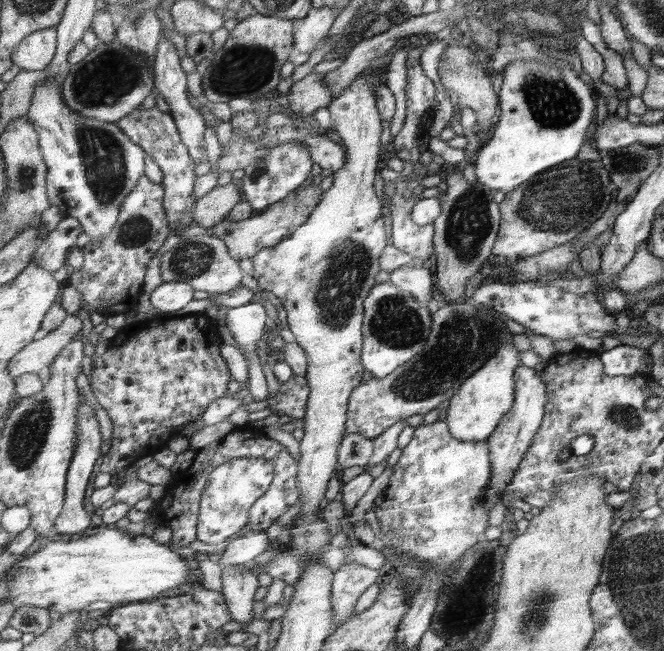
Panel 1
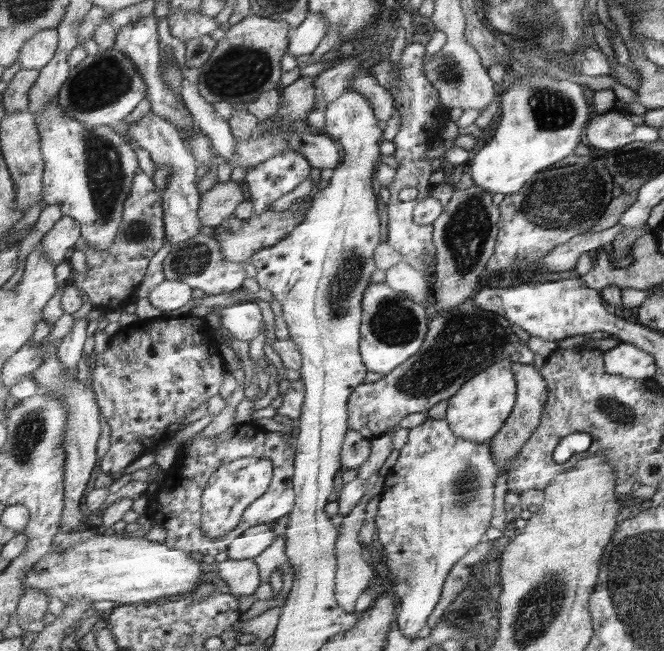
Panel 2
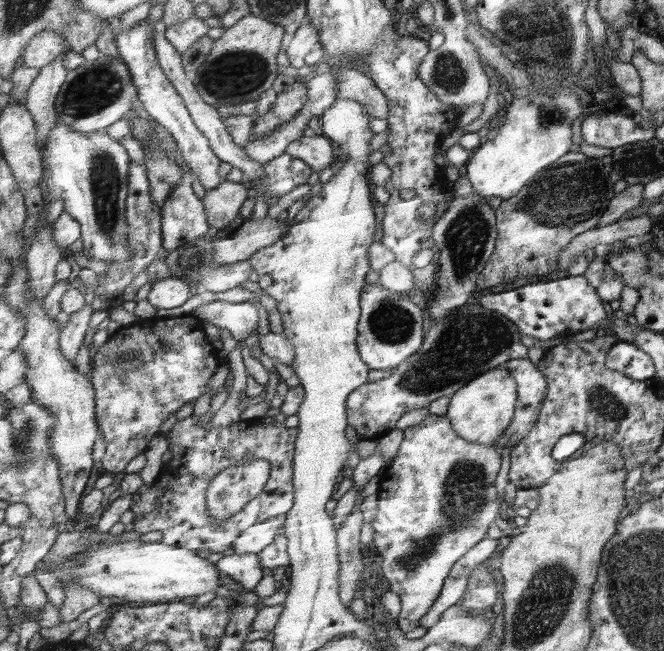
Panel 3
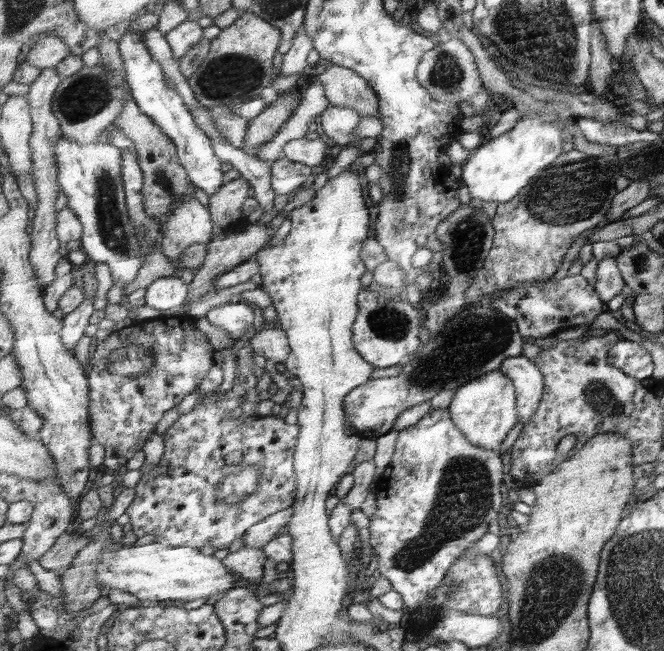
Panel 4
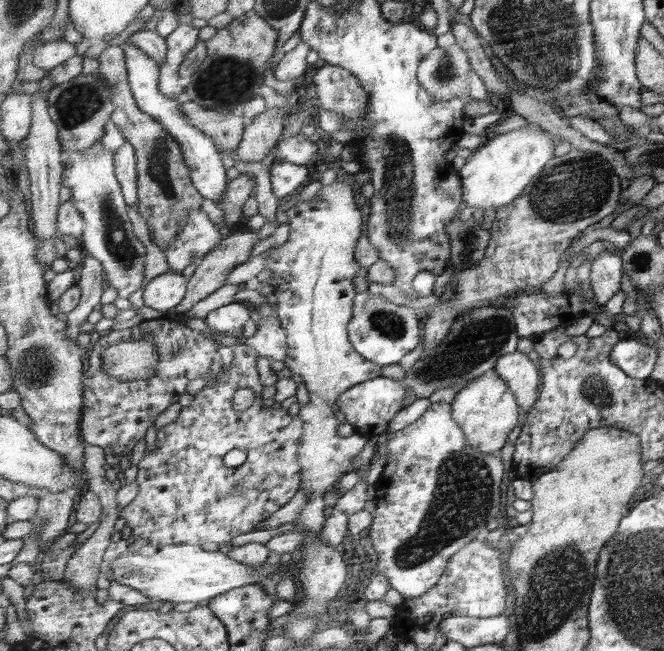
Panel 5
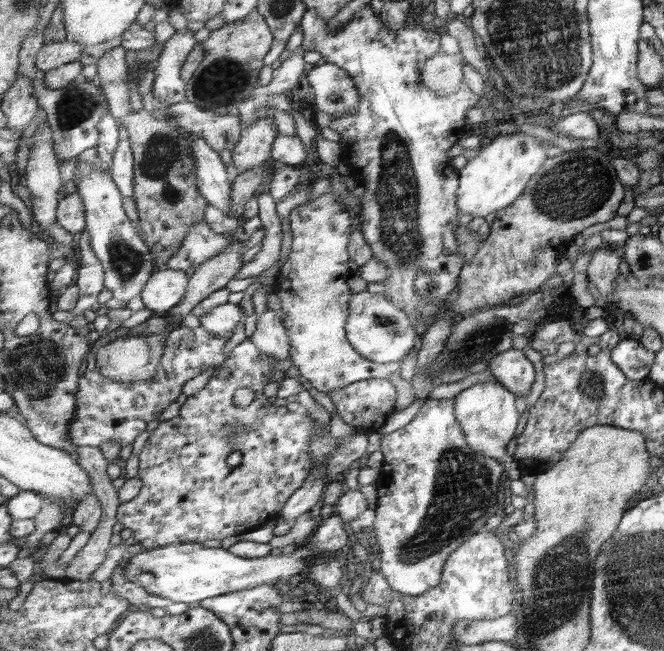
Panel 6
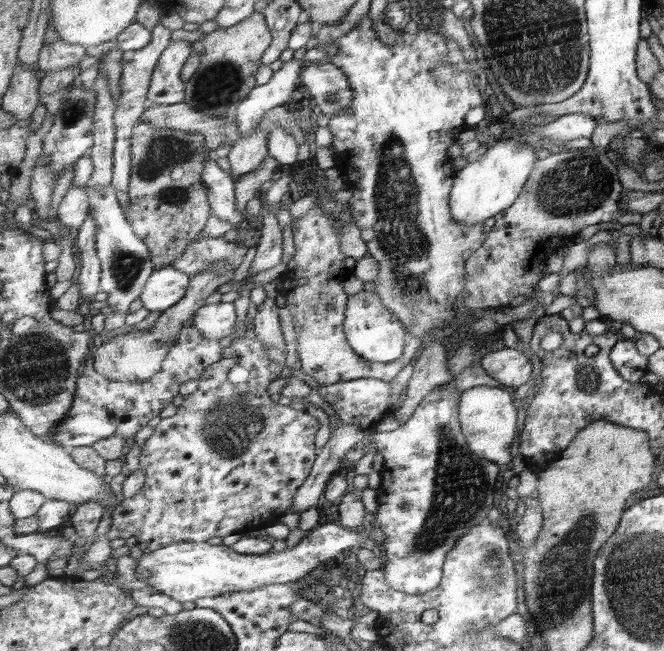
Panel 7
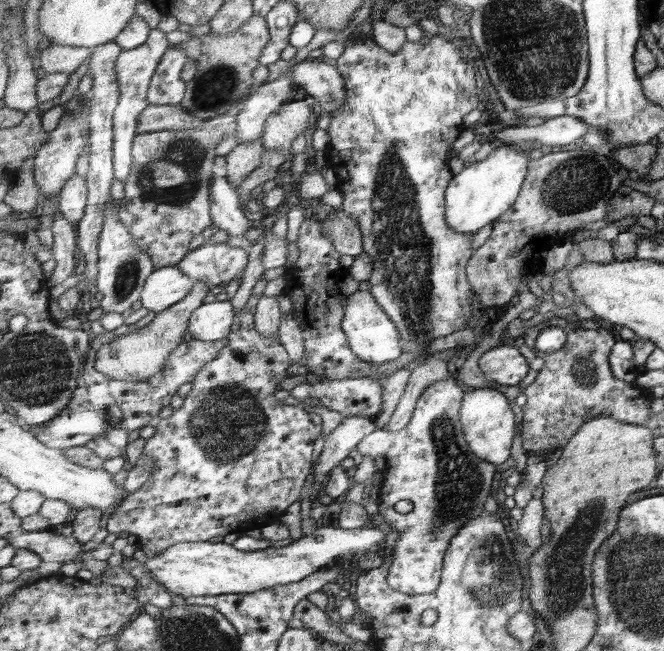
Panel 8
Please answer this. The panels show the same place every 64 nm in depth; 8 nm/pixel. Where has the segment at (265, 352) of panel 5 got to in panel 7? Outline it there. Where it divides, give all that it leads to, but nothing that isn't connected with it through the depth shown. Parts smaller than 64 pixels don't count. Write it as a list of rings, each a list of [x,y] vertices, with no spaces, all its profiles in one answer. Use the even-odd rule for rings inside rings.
[[[275,297],[264,300],[258,308],[253,323],[255,334],[259,336],[259,339],[267,348],[287,350],[287,342],[285,342],[285,334],[283,334],[283,328],[281,328],[279,307],[275,304]]]

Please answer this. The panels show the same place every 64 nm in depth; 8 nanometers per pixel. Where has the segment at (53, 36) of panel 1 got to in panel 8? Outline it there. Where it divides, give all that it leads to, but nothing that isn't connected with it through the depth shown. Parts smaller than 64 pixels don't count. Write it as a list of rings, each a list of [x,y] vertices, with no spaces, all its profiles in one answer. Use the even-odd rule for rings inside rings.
[[[51,44],[40,54],[40,69],[48,74],[71,74],[85,64],[93,50],[86,47]]]

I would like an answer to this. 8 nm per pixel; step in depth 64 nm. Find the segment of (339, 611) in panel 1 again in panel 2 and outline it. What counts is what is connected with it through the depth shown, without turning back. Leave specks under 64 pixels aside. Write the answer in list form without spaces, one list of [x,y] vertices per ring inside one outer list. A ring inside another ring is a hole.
[[[385,476],[378,477],[373,488],[367,492],[367,494],[360,500],[358,506],[350,512],[348,516],[345,516],[340,525],[340,535],[337,543],[336,556],[338,560],[338,570],[336,575],[336,598],[339,601],[339,606],[345,610],[345,612],[355,613],[355,604],[359,600],[359,596],[365,593],[365,590],[369,589],[371,580],[375,578],[376,571],[370,566],[362,556],[362,551],[365,546],[359,544],[359,531],[363,527],[367,527],[365,522],[365,516],[367,516],[367,506],[369,506],[369,500],[377,498],[383,492],[385,488]]]

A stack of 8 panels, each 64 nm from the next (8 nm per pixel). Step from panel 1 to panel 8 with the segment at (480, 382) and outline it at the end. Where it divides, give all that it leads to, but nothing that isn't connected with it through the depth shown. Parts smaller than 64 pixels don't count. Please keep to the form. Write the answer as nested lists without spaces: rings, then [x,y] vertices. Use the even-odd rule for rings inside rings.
[[[491,387],[467,389],[460,416],[466,439],[477,457],[494,465],[503,464],[511,458],[515,428],[520,421],[520,414],[518,409],[509,404],[509,398],[503,392]]]

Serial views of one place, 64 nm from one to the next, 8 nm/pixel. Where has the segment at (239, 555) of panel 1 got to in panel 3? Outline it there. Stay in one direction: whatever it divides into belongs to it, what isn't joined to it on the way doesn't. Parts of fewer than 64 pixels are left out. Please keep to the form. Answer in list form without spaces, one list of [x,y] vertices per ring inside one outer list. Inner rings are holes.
[[[282,515],[271,518],[266,522],[259,522],[244,532],[232,545],[234,554],[257,554],[259,555],[267,546],[276,540],[277,532],[285,527],[287,516]]]

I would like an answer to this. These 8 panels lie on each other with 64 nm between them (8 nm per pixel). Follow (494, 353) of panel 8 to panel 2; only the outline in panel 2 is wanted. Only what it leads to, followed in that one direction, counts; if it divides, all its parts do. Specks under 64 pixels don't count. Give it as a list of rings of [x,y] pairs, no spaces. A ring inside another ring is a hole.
[[[514,362],[512,368],[515,371],[515,378],[518,382],[518,400],[513,412],[511,412],[511,416],[503,423],[503,428],[493,437],[490,444],[493,454],[495,454],[495,462],[498,463],[498,469],[501,472],[513,465],[515,456],[519,456],[523,446],[529,442],[529,438],[533,436],[535,430],[541,425],[549,395],[547,380],[543,378],[540,370],[534,368],[532,364]]]

